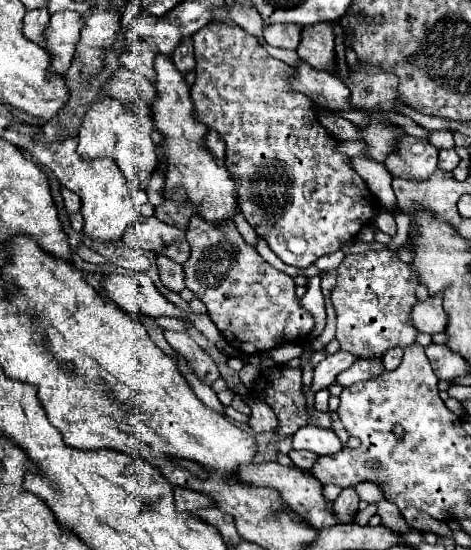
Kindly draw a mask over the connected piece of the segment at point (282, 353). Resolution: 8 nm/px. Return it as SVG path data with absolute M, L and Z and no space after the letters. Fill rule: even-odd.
M284 344L284 346L280 346L280 348L270 350L270 358L272 358L276 364L286 364L288 360L298 358L300 354L302 354L302 344Z

